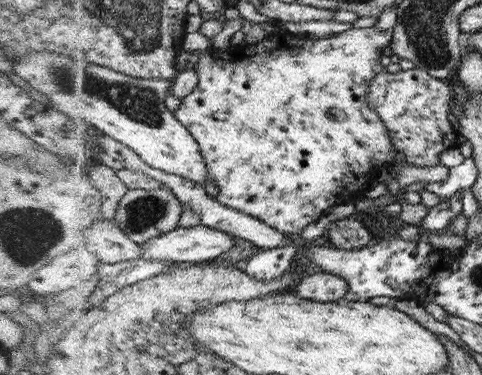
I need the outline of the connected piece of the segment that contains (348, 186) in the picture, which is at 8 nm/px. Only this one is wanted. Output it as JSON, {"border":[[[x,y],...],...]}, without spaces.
{"border":[[[374,27],[352,28],[330,37],[296,36],[292,36],[294,42],[292,40],[286,42],[286,34],[278,34],[276,36],[280,38],[278,46],[272,44],[272,40],[266,40],[262,41],[262,44],[254,45],[244,42],[230,49],[209,47],[200,56],[200,63],[194,67],[200,73],[201,83],[193,94],[183,100],[180,110],[175,115],[193,132],[201,144],[214,184],[219,186],[218,198],[222,204],[252,214],[270,226],[298,237],[312,222],[318,222],[324,210],[330,206],[354,202],[356,198],[367,195],[368,186],[378,179],[378,172],[390,170],[400,160],[400,152],[397,152],[388,127],[378,116],[377,110],[371,108],[369,100],[369,88],[374,80],[374,66],[380,64],[382,50],[392,44],[392,30],[377,30]]]}

